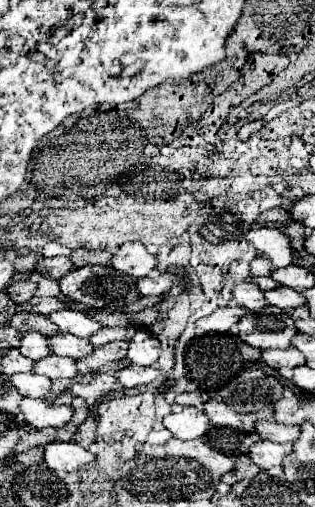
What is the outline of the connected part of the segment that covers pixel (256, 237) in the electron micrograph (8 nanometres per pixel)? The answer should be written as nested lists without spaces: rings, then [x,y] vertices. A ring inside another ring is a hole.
[[[258,228],[246,234],[246,240],[258,248],[260,254],[270,258],[274,268],[284,268],[294,262],[290,238],[278,228]]]

